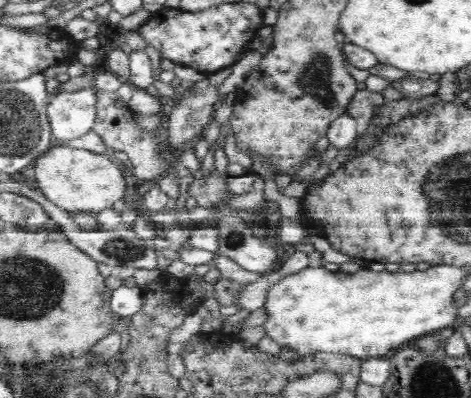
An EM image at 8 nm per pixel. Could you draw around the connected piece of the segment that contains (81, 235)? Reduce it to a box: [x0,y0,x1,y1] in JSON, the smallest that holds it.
[19,183,158,270]

